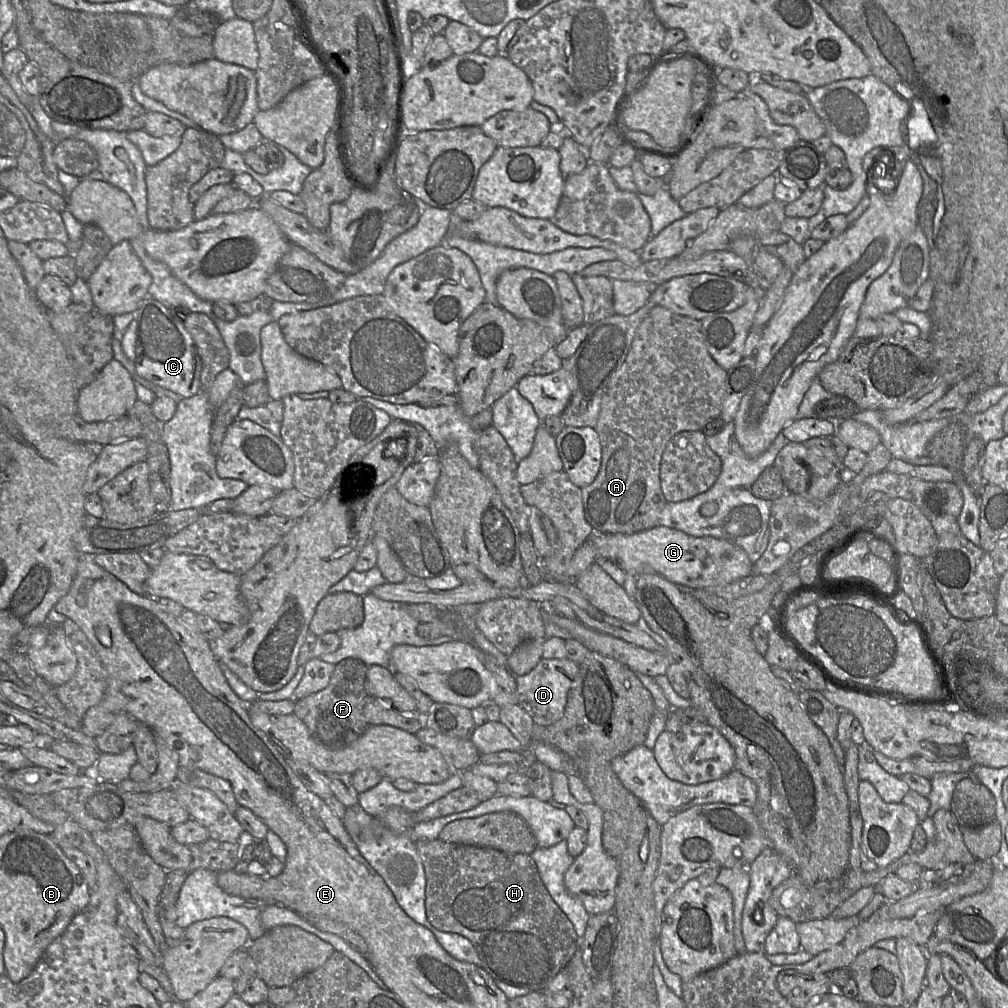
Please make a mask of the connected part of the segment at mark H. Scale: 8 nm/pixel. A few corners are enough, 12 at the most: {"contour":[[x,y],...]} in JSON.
{"contour":[[417,841],[425,912],[545,991],[580,940],[529,854]]}

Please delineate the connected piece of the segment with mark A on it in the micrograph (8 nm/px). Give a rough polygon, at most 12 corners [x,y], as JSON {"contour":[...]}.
{"contour":[[654,306],[604,387],[596,534],[658,526],[669,440],[720,416],[701,321]]}

